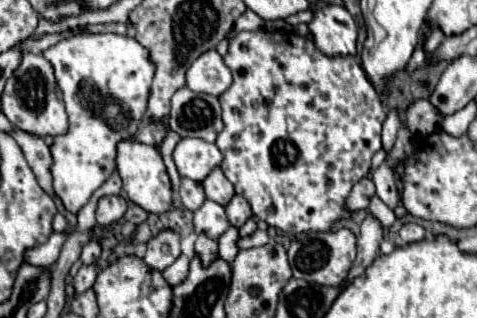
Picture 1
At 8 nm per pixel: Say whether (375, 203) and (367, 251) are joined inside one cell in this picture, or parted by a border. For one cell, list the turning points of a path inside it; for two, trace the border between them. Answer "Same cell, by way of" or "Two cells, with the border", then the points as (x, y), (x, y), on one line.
Two cells, with the border (368, 212), (371, 213), (371, 215), (374, 216), (375, 219), (378, 219), (380, 221), (380, 224), (382, 224), (383, 229), (386, 230)

